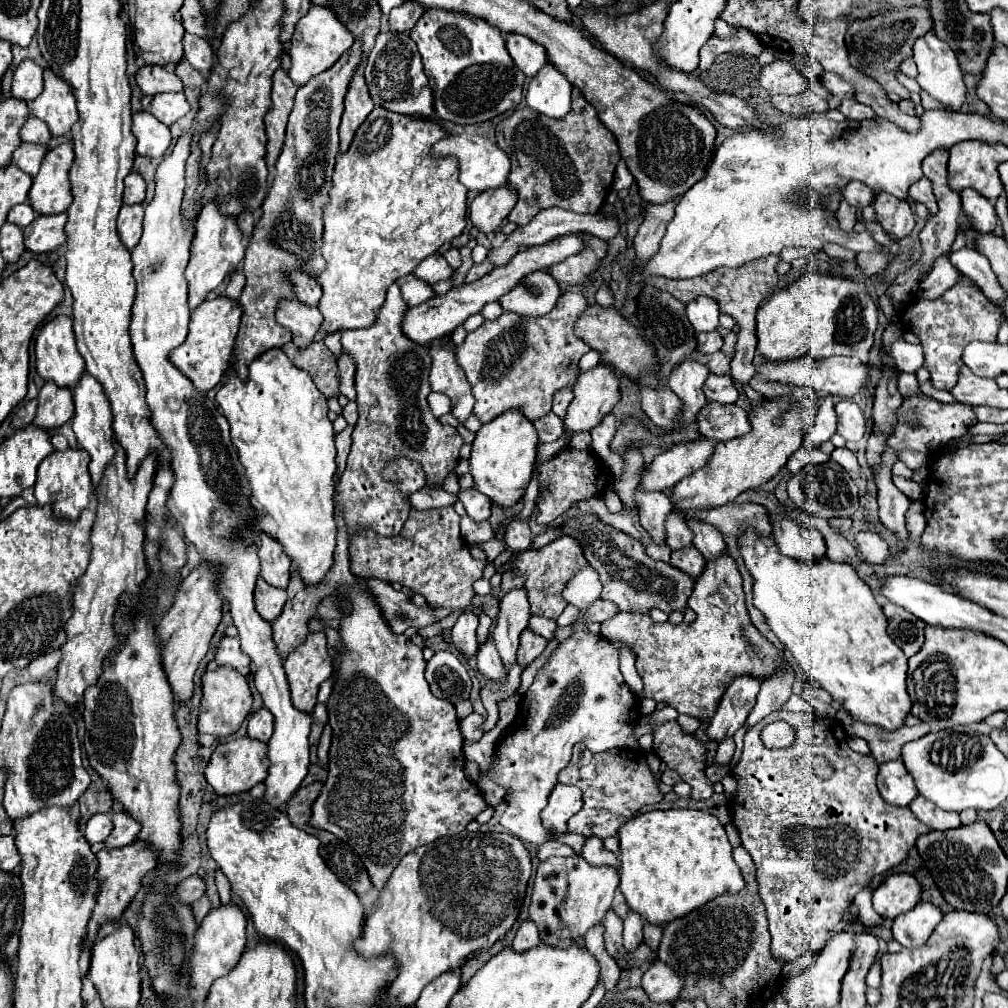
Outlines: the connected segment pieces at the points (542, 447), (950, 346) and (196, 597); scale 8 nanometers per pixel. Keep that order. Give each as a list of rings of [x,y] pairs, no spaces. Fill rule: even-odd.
[[[564,433],[561,438],[551,443],[540,444],[537,448],[538,458],[541,462],[546,462],[552,456],[557,454],[564,445],[568,445],[570,442],[571,436],[568,433]],[[567,437],[567,441],[565,439]]]
[[[963,276],[959,284],[955,284],[951,290],[947,290],[933,302],[917,298],[901,314],[901,322],[909,332],[919,338],[933,386],[951,390],[955,386],[955,380],[959,378],[959,368],[963,366],[961,352],[965,344],[969,344],[971,340],[997,340],[997,330],[1001,326],[1001,310],[993,306],[983,296],[983,292]]]
[[[203,564],[193,570],[179,586],[179,590],[175,592],[175,602],[171,606],[171,610],[167,612],[167,616],[163,616],[163,620],[157,624],[155,628],[155,634],[159,638],[159,646],[163,648],[161,650],[161,664],[163,664],[163,670],[165,670],[165,676],[167,676],[167,682],[175,694],[175,704],[187,704],[193,696],[193,674],[199,666],[199,662],[203,660],[203,656],[207,654],[209,650],[209,642],[211,642],[211,636],[215,634],[215,628],[221,620],[221,598],[215,596],[215,580],[211,580],[211,568],[203,568]]]

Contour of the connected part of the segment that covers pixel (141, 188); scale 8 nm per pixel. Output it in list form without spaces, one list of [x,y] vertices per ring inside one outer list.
[[[131,172],[125,178],[123,204],[141,204],[143,198],[145,198],[145,180],[137,172]]]

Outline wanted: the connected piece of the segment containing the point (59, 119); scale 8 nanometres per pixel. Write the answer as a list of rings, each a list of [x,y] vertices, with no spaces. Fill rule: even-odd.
[[[49,68],[45,70],[45,88],[31,102],[31,114],[49,126],[53,136],[65,136],[77,120],[75,96],[69,84],[55,76]]]

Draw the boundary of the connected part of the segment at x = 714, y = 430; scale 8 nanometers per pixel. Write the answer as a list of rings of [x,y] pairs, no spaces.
[[[707,402],[697,414],[697,430],[709,440],[731,440],[747,434],[751,428],[747,412],[737,404]]]

